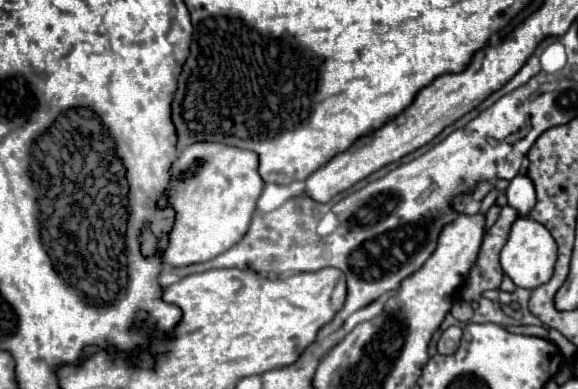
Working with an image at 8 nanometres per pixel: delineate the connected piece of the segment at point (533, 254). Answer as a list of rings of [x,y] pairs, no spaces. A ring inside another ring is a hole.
[[[517,218],[517,222],[511,228],[509,240],[501,250],[501,266],[503,266],[505,274],[515,282],[515,286],[535,290],[551,280],[557,256],[559,256],[557,242],[553,240],[551,232],[543,224],[539,224],[531,218]]]

